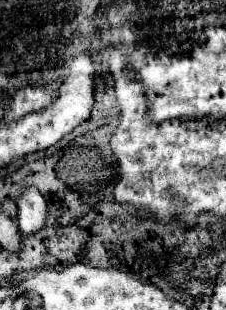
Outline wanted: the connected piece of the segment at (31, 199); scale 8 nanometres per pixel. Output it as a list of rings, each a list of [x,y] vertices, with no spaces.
[[[27,187],[23,197],[17,201],[19,227],[25,235],[39,233],[47,223],[47,201],[35,187]]]

